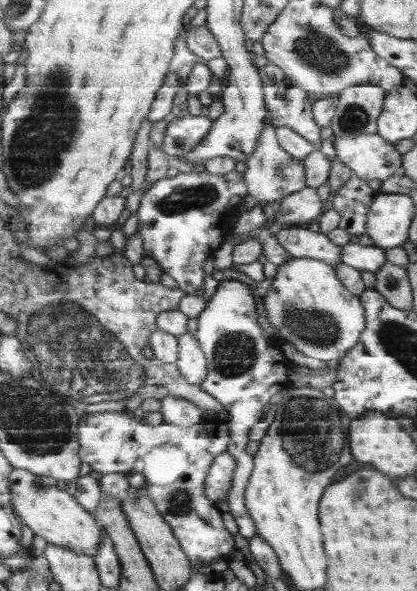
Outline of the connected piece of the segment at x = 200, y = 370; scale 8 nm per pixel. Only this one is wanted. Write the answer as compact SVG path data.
M190 333L178 336L181 374L194 385L200 385L208 375L208 360L196 336Z

